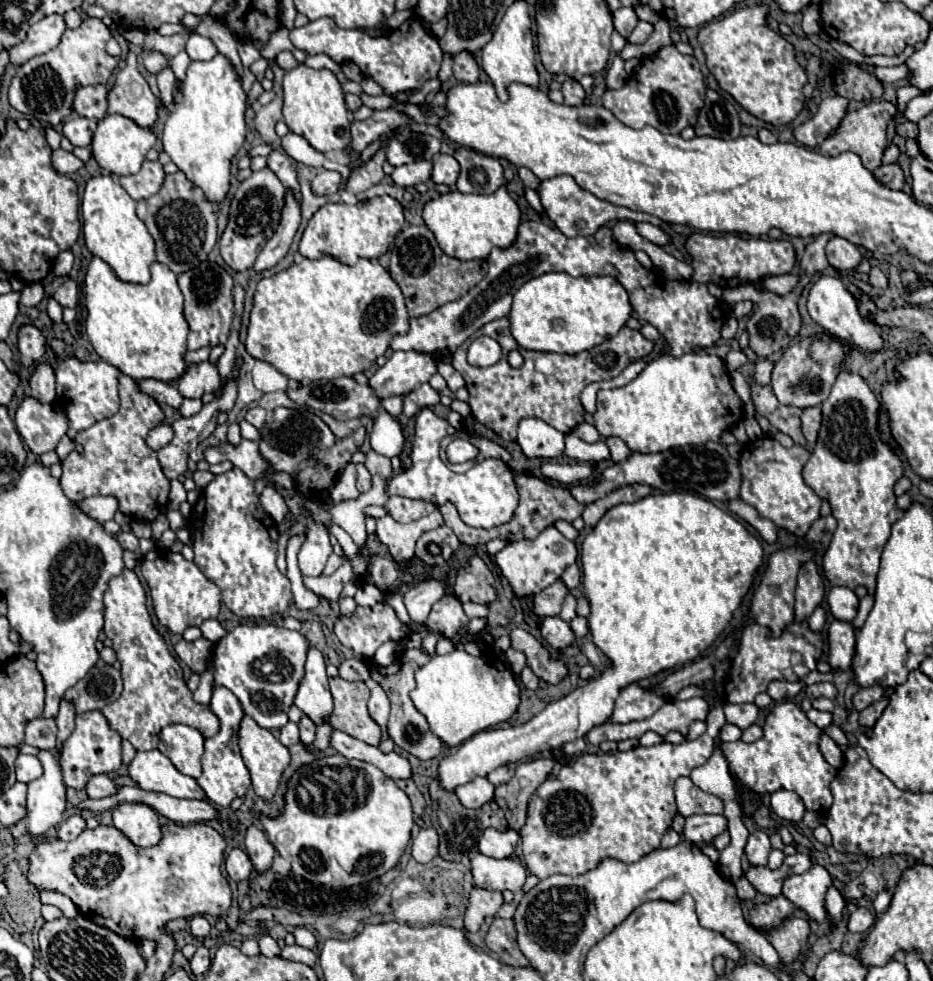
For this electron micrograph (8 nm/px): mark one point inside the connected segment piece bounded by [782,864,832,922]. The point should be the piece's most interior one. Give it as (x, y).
(807, 891)

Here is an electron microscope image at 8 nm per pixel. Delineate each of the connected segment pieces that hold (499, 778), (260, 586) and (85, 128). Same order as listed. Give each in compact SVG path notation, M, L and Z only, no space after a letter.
M500 766L500 768L492 770L486 778L488 778L494 786L500 786L500 784L506 784L512 776L514 776L514 768L512 768L512 766Z
M240 468L214 476L200 492L188 518L188 528L192 534L194 564L220 588L222 602L234 614L240 618L267 619L288 609L292 602L290 580L276 566L278 526L258 508L254 480Z
M72 116L64 120L62 134L72 142L72 146L90 146L92 142L92 124L84 116Z

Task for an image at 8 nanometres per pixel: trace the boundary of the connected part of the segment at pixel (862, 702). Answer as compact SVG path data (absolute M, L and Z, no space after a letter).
M874 686L874 688L862 688L862 690L858 690L858 694L854 696L854 708L860 712L860 710L864 710L866 706L870 706L872 702L878 702L878 700L882 700L884 698L884 694L886 694L886 690L882 688L882 686Z

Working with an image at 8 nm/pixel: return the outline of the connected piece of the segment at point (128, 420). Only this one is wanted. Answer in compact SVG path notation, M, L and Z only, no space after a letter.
M120 374L120 410L106 420L96 422L92 428L80 432L74 440L82 444L82 452L70 452L61 462L60 486L70 500L86 496L114 496L120 512L136 520L152 522L168 506L170 480L164 476L156 452L146 446L146 434L162 422L162 410L154 398L146 396L134 380Z

